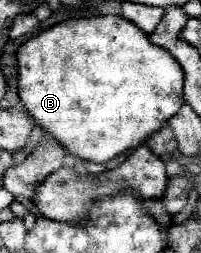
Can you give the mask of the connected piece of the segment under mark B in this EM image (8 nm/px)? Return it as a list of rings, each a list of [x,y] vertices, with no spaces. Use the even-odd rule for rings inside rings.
[[[122,16],[72,18],[54,24],[26,40],[18,52],[18,94],[26,112],[50,132],[76,158],[108,162],[124,150],[136,148],[150,134],[160,130],[184,104],[180,64],[160,46],[154,46],[136,24]]]

